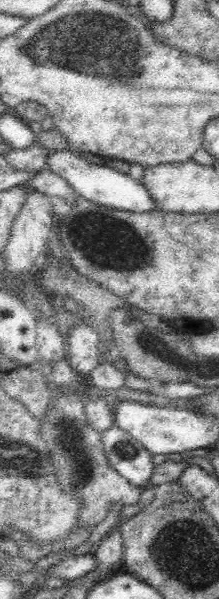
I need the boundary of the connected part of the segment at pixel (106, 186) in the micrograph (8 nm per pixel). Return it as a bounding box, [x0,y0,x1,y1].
[44,149,156,213]

